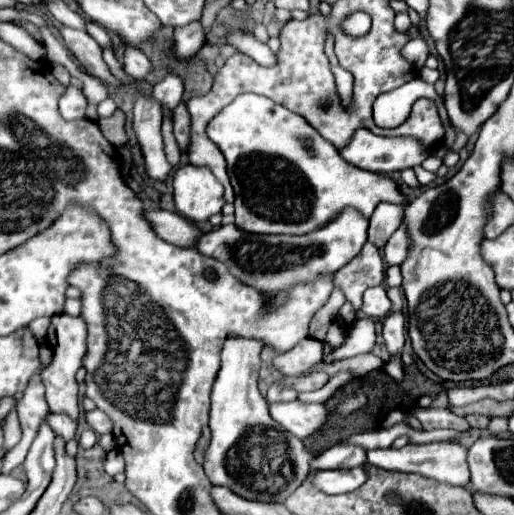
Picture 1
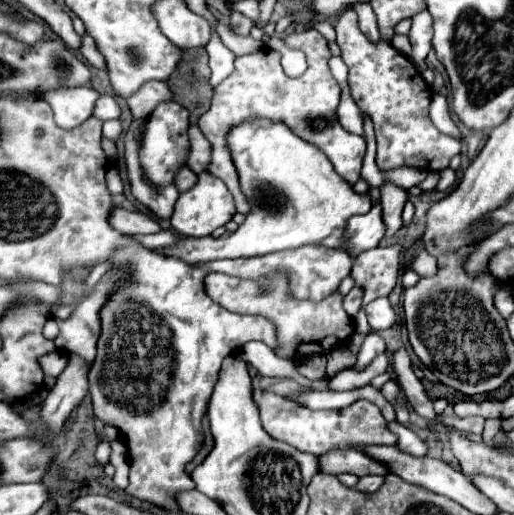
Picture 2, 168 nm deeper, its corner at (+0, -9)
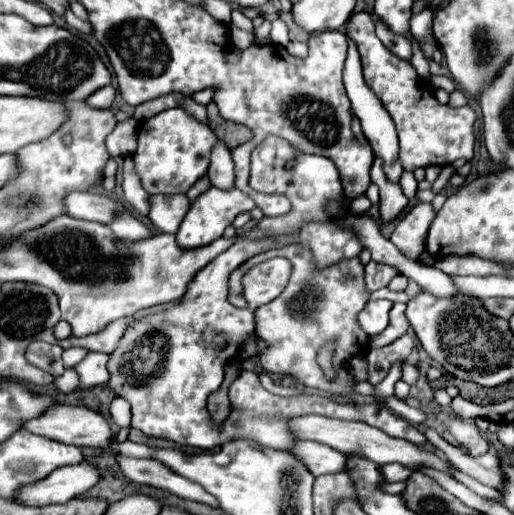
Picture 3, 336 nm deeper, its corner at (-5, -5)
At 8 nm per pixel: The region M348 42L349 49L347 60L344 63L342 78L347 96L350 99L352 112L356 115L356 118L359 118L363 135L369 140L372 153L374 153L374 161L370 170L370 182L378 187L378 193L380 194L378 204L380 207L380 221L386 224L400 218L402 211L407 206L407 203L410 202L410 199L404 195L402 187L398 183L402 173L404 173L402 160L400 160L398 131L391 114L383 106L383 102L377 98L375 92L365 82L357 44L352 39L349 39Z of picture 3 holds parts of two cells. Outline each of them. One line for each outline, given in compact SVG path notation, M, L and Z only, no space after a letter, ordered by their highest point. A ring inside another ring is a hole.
M349 39L348 42L349 49L346 57L347 60L344 63L342 78L347 96L349 96L350 99L352 112L356 115L356 118L359 118L363 135L371 144L372 153L374 153L374 156L379 156L383 159L383 170L388 179L393 182L398 182L402 173L404 173L404 169L402 166L402 160L400 160L400 142L397 128L393 122L391 114L387 112L387 109L383 106L383 102L377 98L375 92L372 91L369 85L367 85L367 82L365 82L357 44L352 39Z
M374 156L374 161L370 170L370 182L378 187L380 194L379 211L380 221L383 224L400 218L402 211L410 202L404 195L401 185L398 182L390 181L383 170L383 159Z

